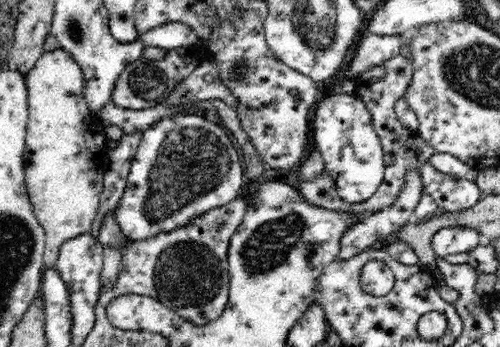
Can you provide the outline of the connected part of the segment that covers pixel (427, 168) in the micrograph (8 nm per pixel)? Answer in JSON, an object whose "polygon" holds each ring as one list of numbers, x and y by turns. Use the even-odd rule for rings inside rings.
{"polygon":[[427,159,419,169,424,193,431,196,440,212,455,212,473,207,479,201,480,187,467,179,457,179,437,171]]}

